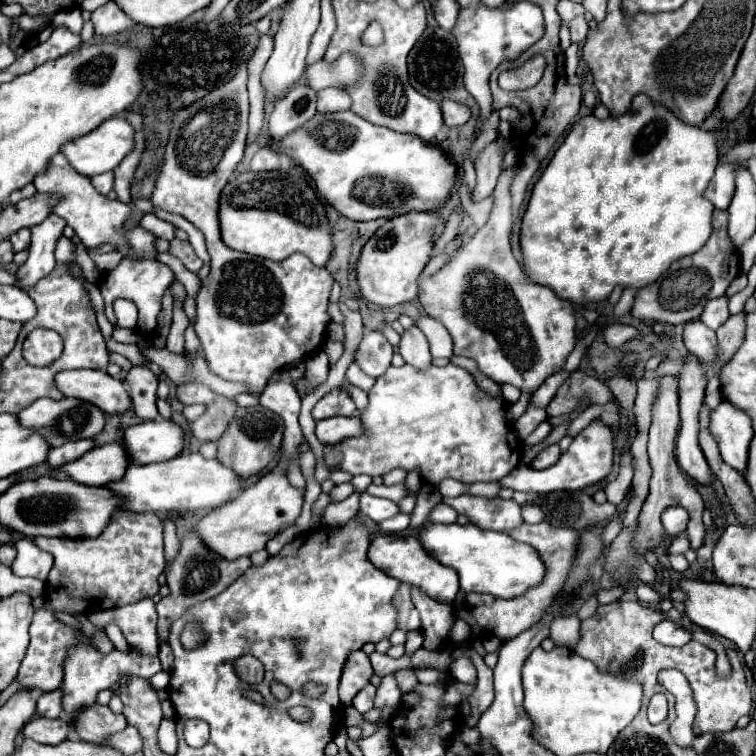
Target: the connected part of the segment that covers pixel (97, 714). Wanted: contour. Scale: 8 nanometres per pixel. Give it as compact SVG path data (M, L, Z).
M95 703L89 711L81 711L81 719L77 719L73 727L79 739L95 745L107 745L107 737L125 729L127 721L123 715L115 715L109 707Z

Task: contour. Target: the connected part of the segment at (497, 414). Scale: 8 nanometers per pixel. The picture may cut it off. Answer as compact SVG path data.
M409 365L389 367L385 375L377 379L373 389L369 391L369 407L361 413L361 421L365 427L363 437L345 439L337 449L343 451L343 463L339 469L351 475L385 475L393 467L403 467L411 471L413 467L421 469L421 477L427 483L439 483L441 479L457 479L461 483L477 483L477 481L499 481L509 475L521 459L521 441L513 435L513 429L503 419L505 403L503 399L495 399L481 391L473 377L455 365L447 367L431 367L429 371L417 371Z

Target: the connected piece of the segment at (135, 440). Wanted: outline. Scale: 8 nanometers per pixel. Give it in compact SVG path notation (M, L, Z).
M145 421L125 429L123 447L133 465L173 459L183 449L183 429L175 421Z

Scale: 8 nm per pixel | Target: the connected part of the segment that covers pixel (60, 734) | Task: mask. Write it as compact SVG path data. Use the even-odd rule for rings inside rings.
M33 717L25 727L23 735L45 745L59 745L69 737L69 723L65 723L63 717L57 719L45 719L45 717Z

